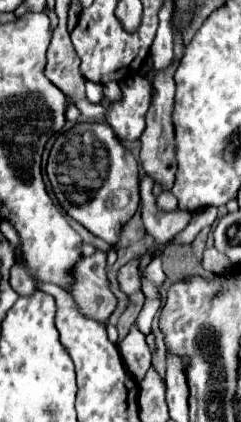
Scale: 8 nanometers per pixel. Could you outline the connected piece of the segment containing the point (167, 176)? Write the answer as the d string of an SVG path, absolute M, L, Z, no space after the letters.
M176 32L174 34L174 52L176 52L176 62L174 66L170 66L168 70L164 72L156 72L154 78L152 78L152 86L154 86L154 98L152 98L152 106L146 114L146 130L144 134L140 136L140 144L142 144L142 150L140 150L140 162L142 162L142 168L144 172L164 184L166 190L172 190L172 184L174 184L174 176L176 176L176 158L174 158L174 122L172 122L172 112L174 112L174 70L178 68L178 62L182 58L182 52L184 52L184 46L182 46L182 36Z

